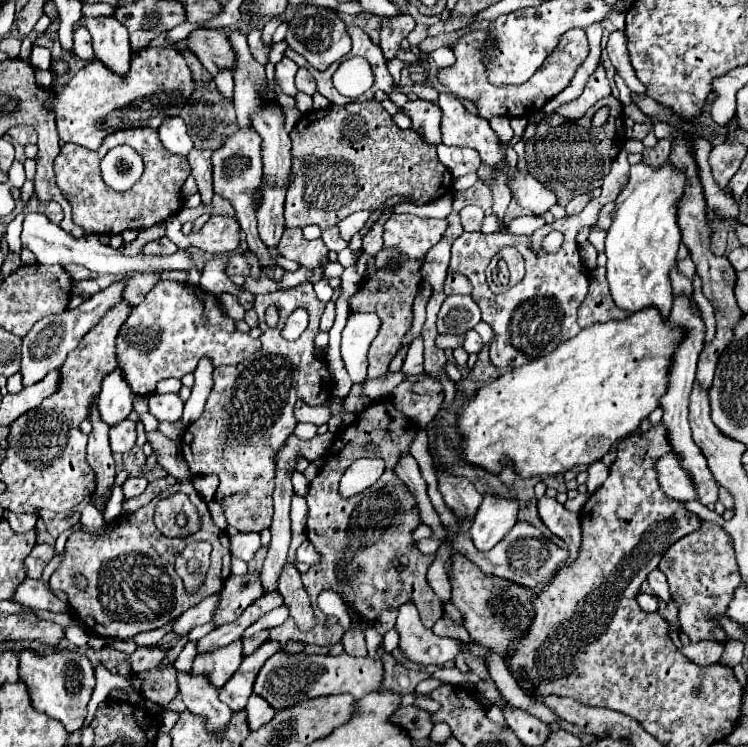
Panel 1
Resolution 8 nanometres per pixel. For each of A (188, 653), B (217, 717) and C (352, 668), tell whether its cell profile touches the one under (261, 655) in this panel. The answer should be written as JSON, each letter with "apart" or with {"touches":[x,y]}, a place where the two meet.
{"A":"apart","B":{"touches":[223,701]},"C":{"touches":[261,667]}}

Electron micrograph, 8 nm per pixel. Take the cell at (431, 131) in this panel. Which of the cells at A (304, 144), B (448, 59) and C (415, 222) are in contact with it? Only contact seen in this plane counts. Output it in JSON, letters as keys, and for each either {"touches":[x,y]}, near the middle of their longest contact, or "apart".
{"A":{"touches":[422,136]},"B":"apart","C":"apart"}

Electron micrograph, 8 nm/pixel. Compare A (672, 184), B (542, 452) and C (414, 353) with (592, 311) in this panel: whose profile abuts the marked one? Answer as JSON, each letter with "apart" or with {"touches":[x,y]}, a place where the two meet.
{"A":{"touches":[612,296]},"B":{"touches":[605,321]},"C":"apart"}

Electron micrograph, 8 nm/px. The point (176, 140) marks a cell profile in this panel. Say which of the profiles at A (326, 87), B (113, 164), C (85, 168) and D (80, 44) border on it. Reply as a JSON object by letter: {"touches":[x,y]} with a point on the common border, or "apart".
{"A":"apart","B":"apart","C":{"touches":[167,149]},"D":"apart"}

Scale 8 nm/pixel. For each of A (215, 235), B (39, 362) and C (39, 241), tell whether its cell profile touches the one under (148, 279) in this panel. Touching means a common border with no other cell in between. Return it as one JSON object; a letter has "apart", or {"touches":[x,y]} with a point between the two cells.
{"A":"apart","B":{"touches":[126,286]},"C":{"touches":[146,271]}}

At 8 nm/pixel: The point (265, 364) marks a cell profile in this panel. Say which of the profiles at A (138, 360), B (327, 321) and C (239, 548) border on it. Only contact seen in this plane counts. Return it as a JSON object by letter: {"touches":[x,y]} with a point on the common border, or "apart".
{"A":{"touches":[251,354]},"B":{"touches":[321,317]},"C":{"touches":[249,532]}}

